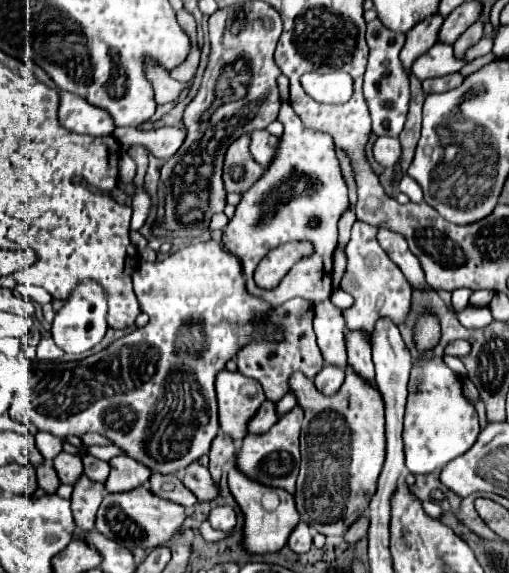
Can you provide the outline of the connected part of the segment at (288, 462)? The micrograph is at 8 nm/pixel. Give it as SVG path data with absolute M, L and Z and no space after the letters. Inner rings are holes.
M297 405L289 413L285 413L267 433L263 435L247 435L237 453L235 453L235 465L251 479L269 485L269 487L281 487L285 491L295 493L295 481L299 473L299 429L303 421L303 409Z

